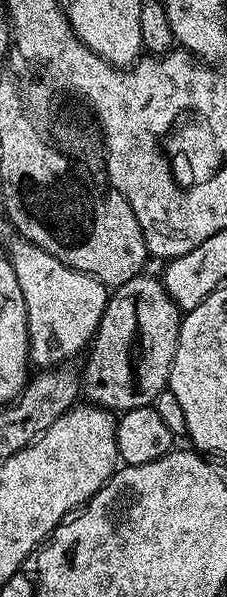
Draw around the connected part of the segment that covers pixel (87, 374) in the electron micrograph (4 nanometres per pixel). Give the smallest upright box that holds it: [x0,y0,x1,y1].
[80,274,182,414]

